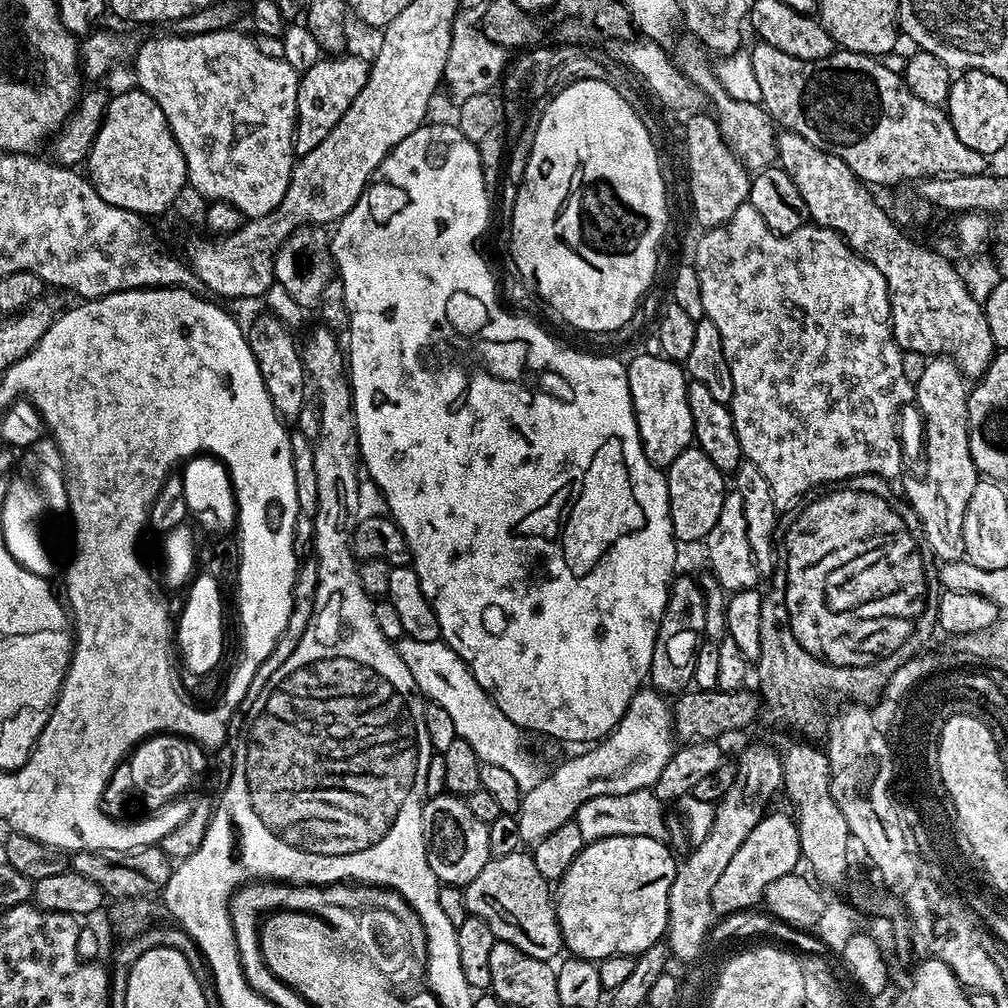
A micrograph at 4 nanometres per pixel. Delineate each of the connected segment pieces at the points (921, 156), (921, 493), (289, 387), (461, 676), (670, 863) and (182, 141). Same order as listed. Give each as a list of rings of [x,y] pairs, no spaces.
[[[756,42],[750,48],[754,78],[758,78],[760,104],[776,122],[789,132],[796,132],[806,142],[818,146],[824,152],[833,152],[858,179],[869,186],[875,184],[900,184],[903,180],[919,182],[925,176],[983,176],[990,163],[989,157],[978,150],[970,150],[948,121],[943,107],[922,102],[905,85],[903,75],[887,68],[875,56],[861,52],[837,50],[821,60],[790,58],[774,46]]]
[[[938,356],[929,359],[927,366],[922,370],[922,378],[918,378],[914,385],[914,404],[915,407],[920,407],[920,416],[924,419],[924,481],[917,488],[910,489],[908,496],[912,499],[912,508],[917,516],[915,519],[922,529],[923,539],[927,547],[928,544],[932,547],[933,554],[940,562],[965,559],[962,522],[964,511],[970,502],[970,494],[974,494],[974,486],[978,479],[974,458],[970,458],[968,437],[970,388],[964,383],[966,377],[960,367],[946,356]]]
[[[268,312],[262,314],[247,327],[248,345],[251,353],[254,354],[259,373],[262,374],[263,384],[266,386],[267,393],[270,394],[271,404],[276,413],[286,424],[295,423],[306,403],[306,397],[304,397],[306,373],[300,357],[300,348],[295,344],[289,327]]]
[[[417,640],[395,641],[402,662],[406,662],[406,670],[410,670],[410,678],[414,678],[416,690],[425,701],[442,706],[446,714],[454,722],[454,730],[459,739],[470,742],[474,746],[474,754],[480,761],[494,766],[502,766],[502,770],[510,773],[510,778],[522,790],[533,788],[542,779],[540,764],[524,749],[525,733],[478,686],[474,674],[466,666],[466,662],[449,644],[443,640],[434,642],[418,642]]]
[[[611,836],[610,838],[602,838],[601,840],[593,840],[585,843],[584,848],[578,854],[578,858],[574,858],[574,862],[570,862],[570,870],[566,870],[566,874],[562,874],[562,878],[555,881],[554,884],[556,917],[558,918],[560,933],[564,939],[564,948],[567,949],[567,951],[572,951],[569,953],[571,953],[573,957],[599,962],[611,956],[637,957],[640,953],[649,950],[655,944],[661,943],[661,941],[665,939],[668,931],[670,882],[674,882],[674,874],[676,873],[676,865],[678,863],[677,857],[672,857],[671,850],[673,851],[664,840],[655,840],[649,836]]]
[[[237,30],[227,32],[211,32],[210,34],[194,34],[193,36],[156,36],[153,40],[148,40],[139,45],[134,57],[136,64],[136,80],[140,91],[150,94],[158,106],[162,106],[162,114],[166,114],[166,122],[170,122],[170,130],[186,158],[188,167],[188,184],[200,196],[205,196],[205,201],[215,202],[221,200],[227,204],[233,204],[245,217],[255,218],[258,216],[269,216],[275,212],[282,202],[282,198],[288,189],[288,183],[292,177],[292,139],[297,139],[298,129],[296,127],[296,103],[298,102],[298,86],[300,76],[297,69],[289,66],[283,59],[270,58],[269,55],[262,54],[258,50],[255,39],[251,35],[243,36]]]

